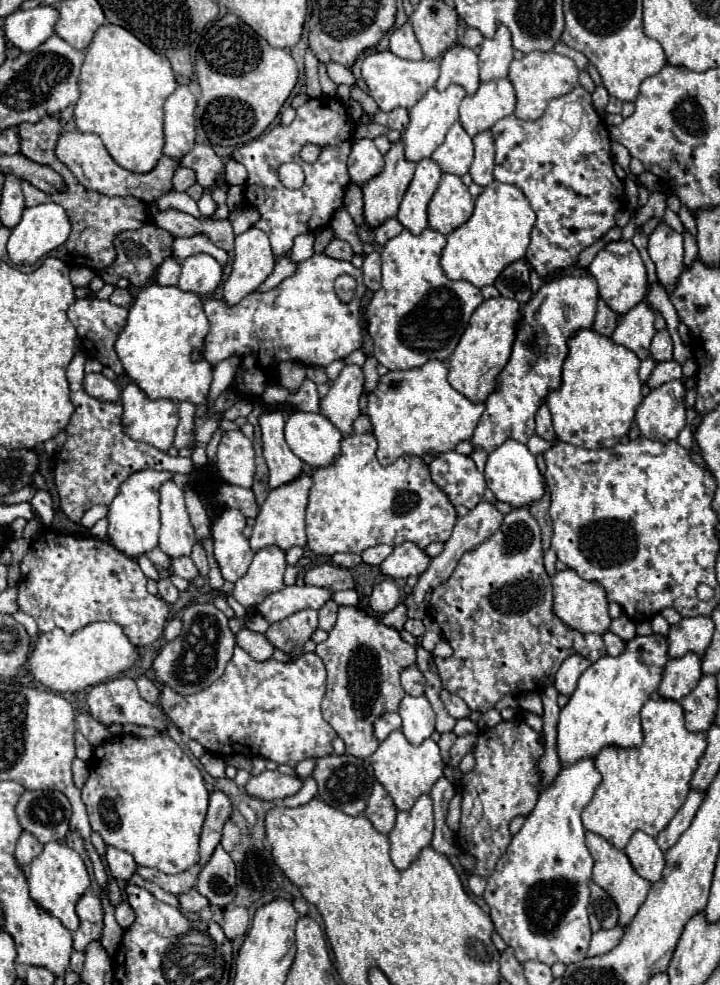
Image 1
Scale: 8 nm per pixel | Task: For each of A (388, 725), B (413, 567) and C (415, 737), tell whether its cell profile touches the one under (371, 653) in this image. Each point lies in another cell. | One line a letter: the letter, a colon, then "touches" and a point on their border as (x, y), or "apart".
A: touches (375, 719)
B: apart
C: touches (399, 702)

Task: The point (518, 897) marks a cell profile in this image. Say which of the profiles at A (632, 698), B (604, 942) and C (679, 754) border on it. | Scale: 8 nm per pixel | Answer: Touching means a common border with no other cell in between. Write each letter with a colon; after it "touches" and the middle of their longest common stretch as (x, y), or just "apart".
A: touches (577, 760)
B: touches (588, 945)
C: touches (592, 795)

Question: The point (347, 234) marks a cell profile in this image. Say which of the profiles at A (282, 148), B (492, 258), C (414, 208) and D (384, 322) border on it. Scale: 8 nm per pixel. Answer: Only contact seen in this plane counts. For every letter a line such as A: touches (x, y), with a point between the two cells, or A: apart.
A: touches (334, 215)
B: apart
C: apart
D: apart

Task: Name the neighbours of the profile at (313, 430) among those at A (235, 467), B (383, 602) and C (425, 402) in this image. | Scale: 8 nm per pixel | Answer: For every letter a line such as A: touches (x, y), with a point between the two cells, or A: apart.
A: apart
B: apart
C: apart

